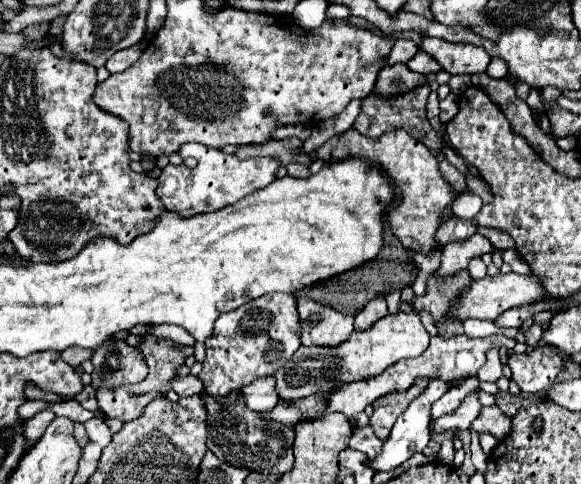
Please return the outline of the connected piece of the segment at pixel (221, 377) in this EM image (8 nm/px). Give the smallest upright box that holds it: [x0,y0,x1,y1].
[198,293,300,397]

